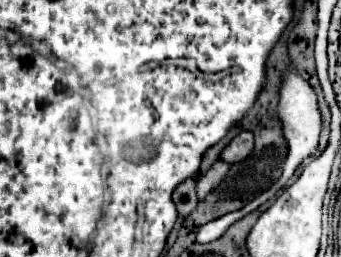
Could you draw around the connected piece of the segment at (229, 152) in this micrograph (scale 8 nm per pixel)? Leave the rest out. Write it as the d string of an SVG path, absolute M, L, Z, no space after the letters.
M240 132L240 134L222 150L220 158L222 158L224 162L228 162L228 164L236 164L236 162L244 160L244 158L250 154L252 148L254 148L254 136L252 136L252 132Z

